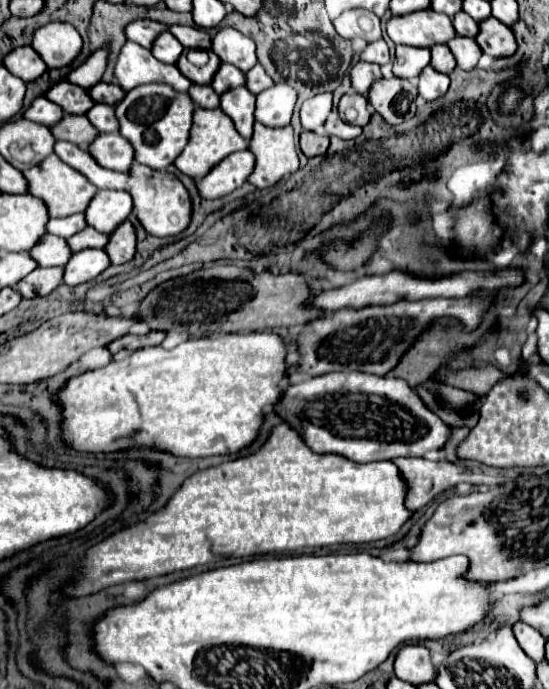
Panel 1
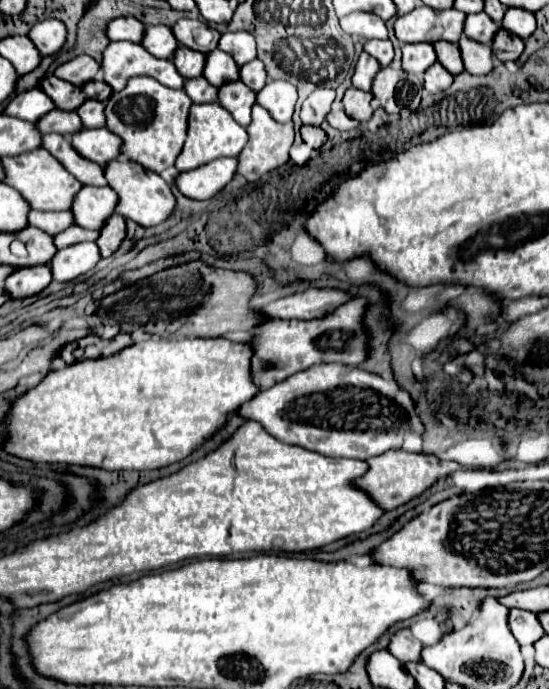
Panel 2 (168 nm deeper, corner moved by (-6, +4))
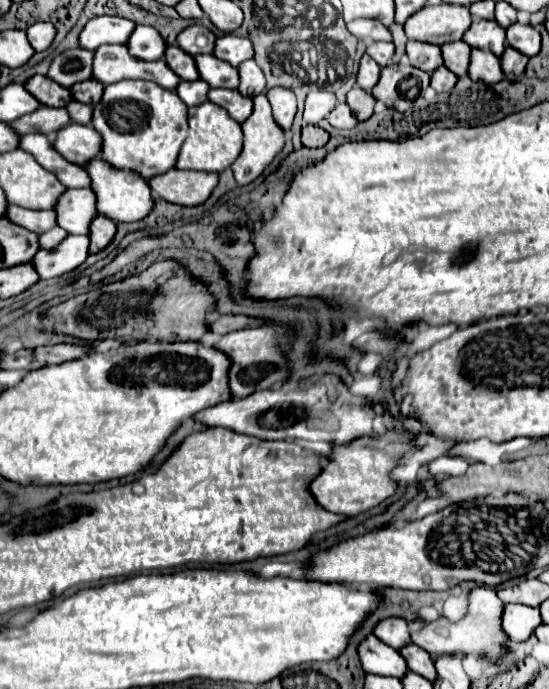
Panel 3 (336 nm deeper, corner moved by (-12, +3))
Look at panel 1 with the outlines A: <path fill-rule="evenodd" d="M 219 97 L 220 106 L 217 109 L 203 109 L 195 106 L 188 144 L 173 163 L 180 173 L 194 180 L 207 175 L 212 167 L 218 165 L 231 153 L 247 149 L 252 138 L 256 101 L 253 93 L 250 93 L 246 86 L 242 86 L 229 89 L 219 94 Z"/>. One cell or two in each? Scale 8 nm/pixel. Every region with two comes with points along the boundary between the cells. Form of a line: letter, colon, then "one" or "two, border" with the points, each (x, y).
A: two, border (219, 107), (229, 118), (234, 128), (248, 142)

